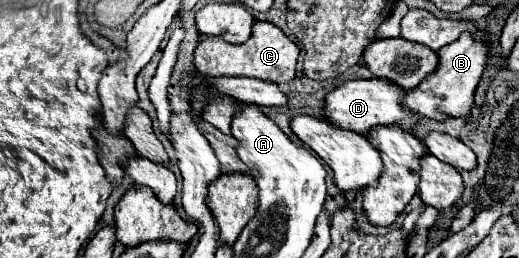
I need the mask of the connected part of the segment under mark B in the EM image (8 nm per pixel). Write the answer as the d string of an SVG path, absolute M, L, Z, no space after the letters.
M477 25L475 33L463 31L457 41L439 49L437 73L429 75L417 89L409 91L407 99L403 101L405 109L415 111L421 117L431 117L437 121L443 121L447 117L467 117L473 107L475 87L487 67L489 49L491 49L491 41L489 41L489 31L485 29L485 25L483 27Z

